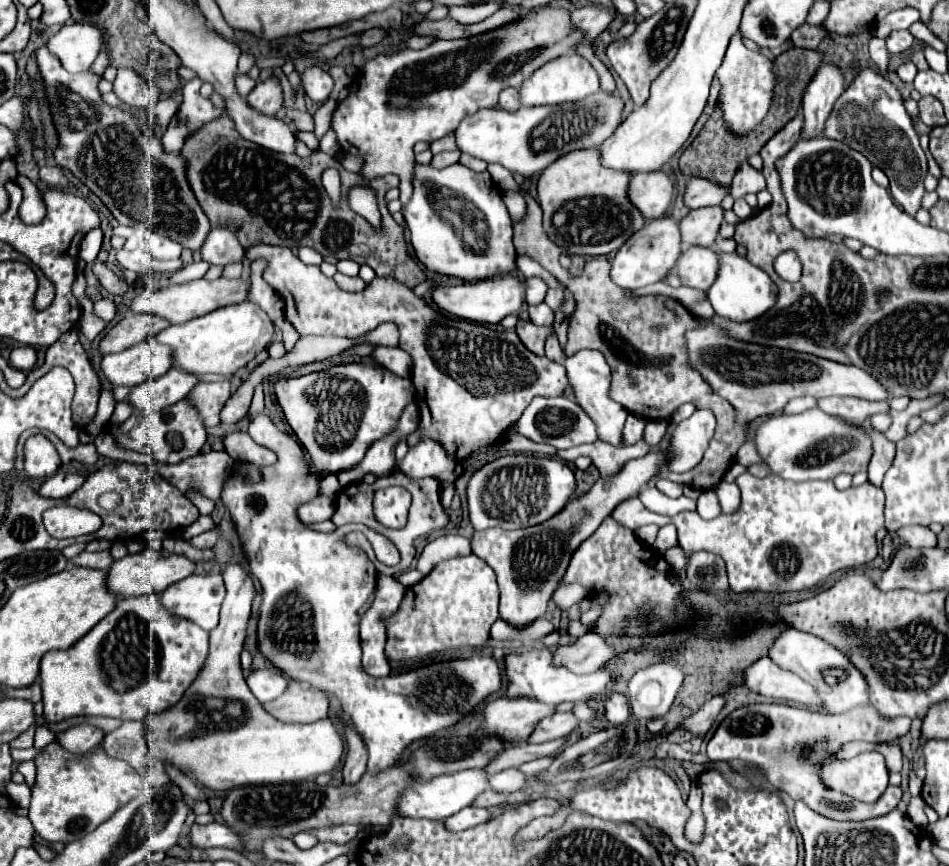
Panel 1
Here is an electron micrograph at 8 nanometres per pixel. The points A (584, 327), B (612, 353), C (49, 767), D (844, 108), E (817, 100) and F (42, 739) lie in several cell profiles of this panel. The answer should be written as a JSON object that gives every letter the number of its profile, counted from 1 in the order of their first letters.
{"A":1,"B":1,"C":2,"D":3,"E":4,"F":5}

